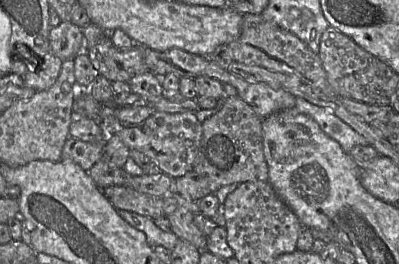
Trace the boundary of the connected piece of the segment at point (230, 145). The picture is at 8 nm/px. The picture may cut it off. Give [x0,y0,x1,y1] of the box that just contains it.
[193,94,268,194]

